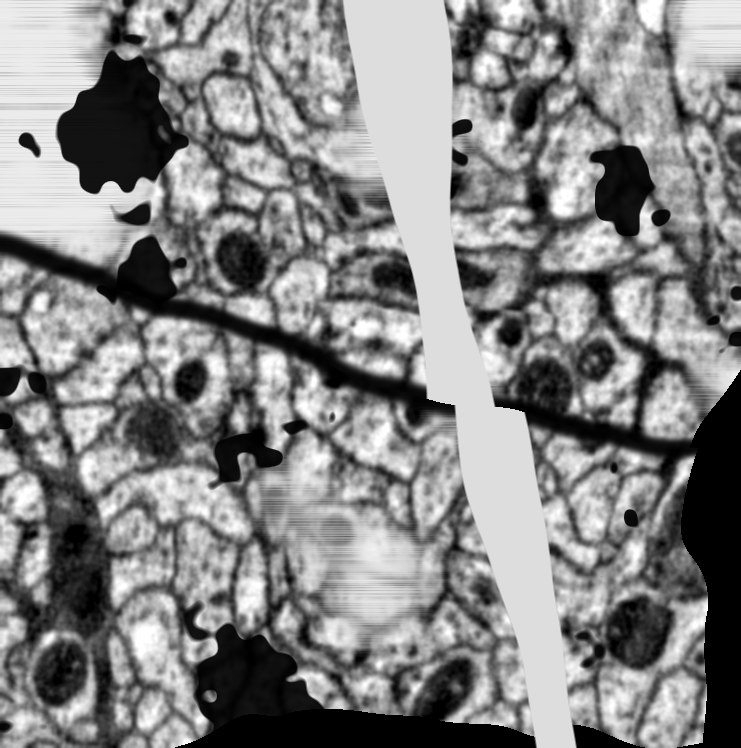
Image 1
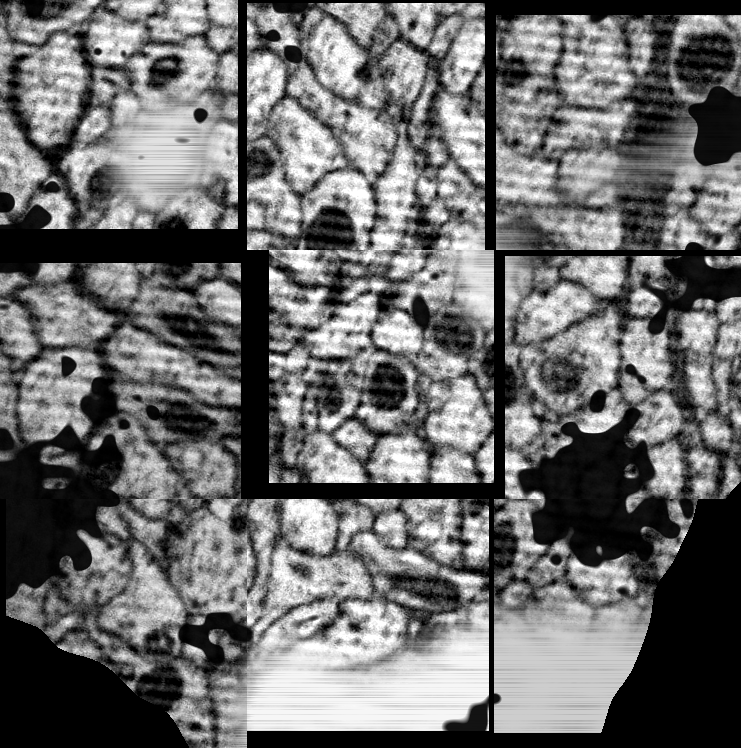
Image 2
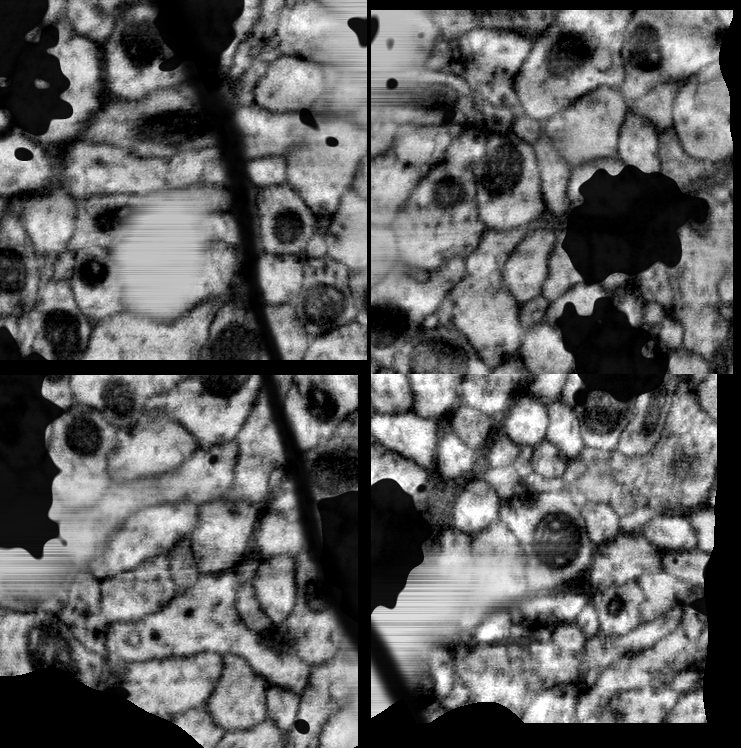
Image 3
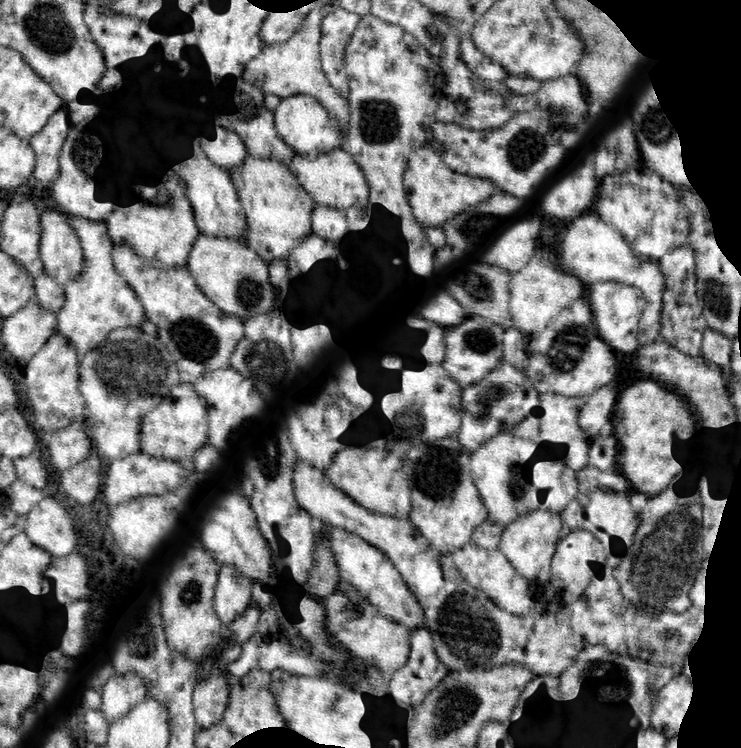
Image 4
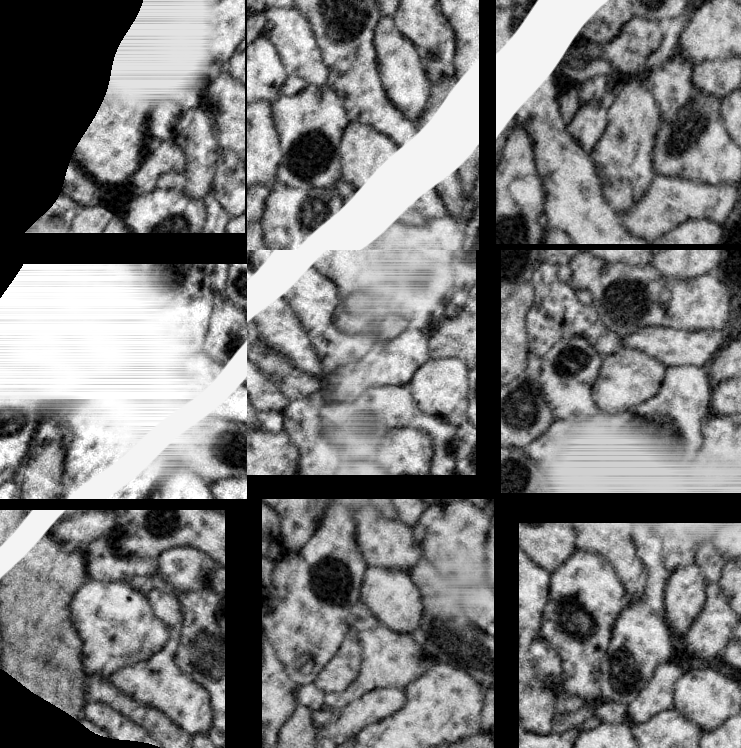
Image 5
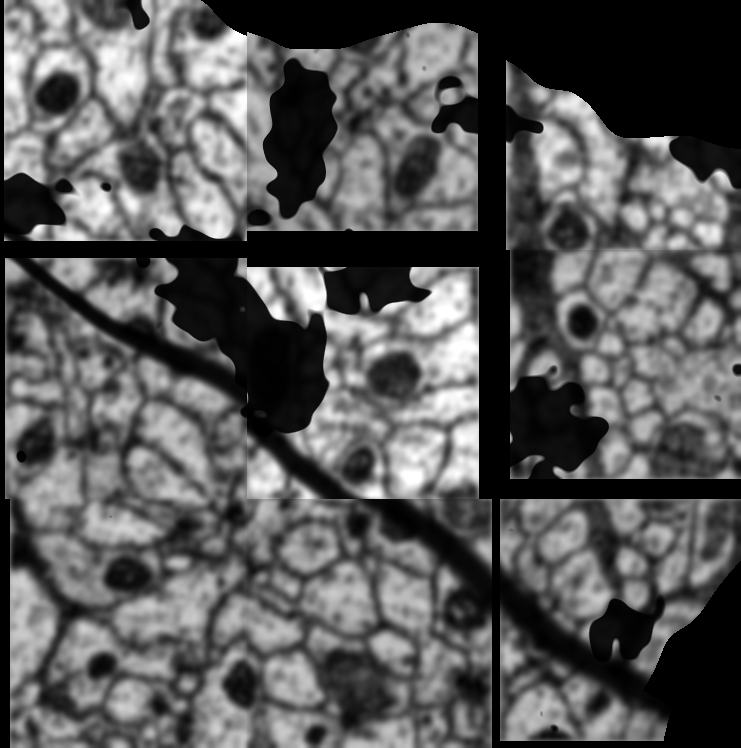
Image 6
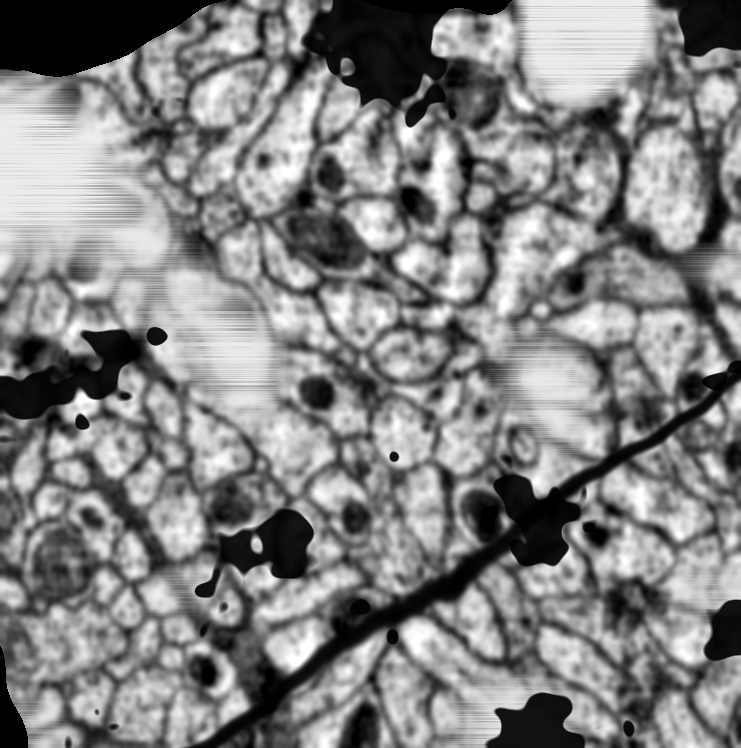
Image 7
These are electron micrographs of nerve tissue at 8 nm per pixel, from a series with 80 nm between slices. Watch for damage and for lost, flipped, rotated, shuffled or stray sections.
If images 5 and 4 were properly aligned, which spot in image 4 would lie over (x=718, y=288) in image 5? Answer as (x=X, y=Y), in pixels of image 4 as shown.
(x=136, y=548)

